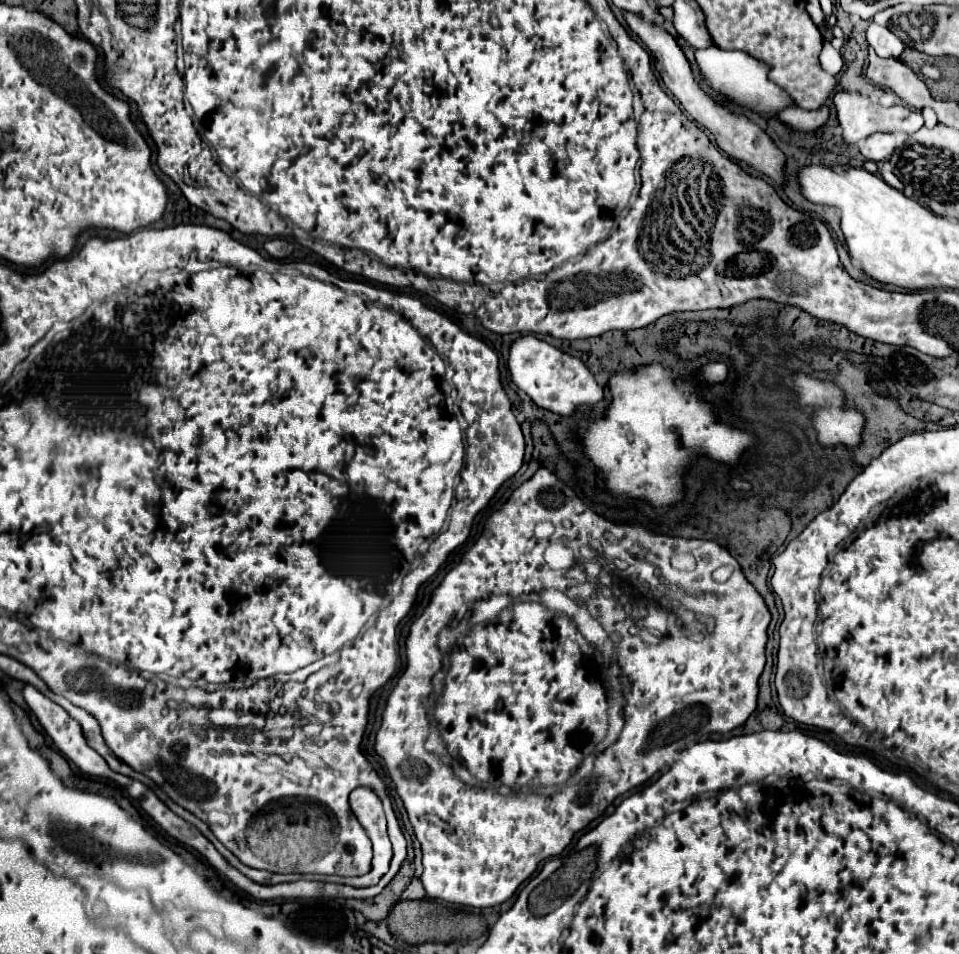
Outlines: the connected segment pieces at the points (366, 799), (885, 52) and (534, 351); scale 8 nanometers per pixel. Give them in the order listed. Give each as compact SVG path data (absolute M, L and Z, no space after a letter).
M370 787L354 789L350 793L350 807L374 845L374 859L372 859L372 869L366 875L336 877L336 883L344 883L352 887L372 887L388 871L390 859L392 859L392 845L390 845L388 831L386 831L384 809L382 809L378 795Z
M872 23L868 27L866 37L868 37L868 43L874 47L876 55L880 55L880 57L894 57L894 59L898 59L900 53L904 51L904 43L892 31L888 31L886 27L880 27L876 23Z
M534 335L518 337L512 343L508 369L510 369L512 381L522 391L526 391L538 407L558 415L572 415L572 411L578 405L594 405L604 397L602 387L594 381L592 373L586 369L586 365L580 359L558 351L556 347L536 339Z

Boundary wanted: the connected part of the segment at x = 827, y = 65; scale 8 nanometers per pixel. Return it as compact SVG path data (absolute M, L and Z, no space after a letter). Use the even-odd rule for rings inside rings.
M828 43L824 45L824 51L822 51L822 55L820 55L820 63L822 63L822 67L824 67L828 73L834 73L834 75L838 75L840 69L842 69L842 65L844 65L840 51L834 51L834 47L828 45Z

